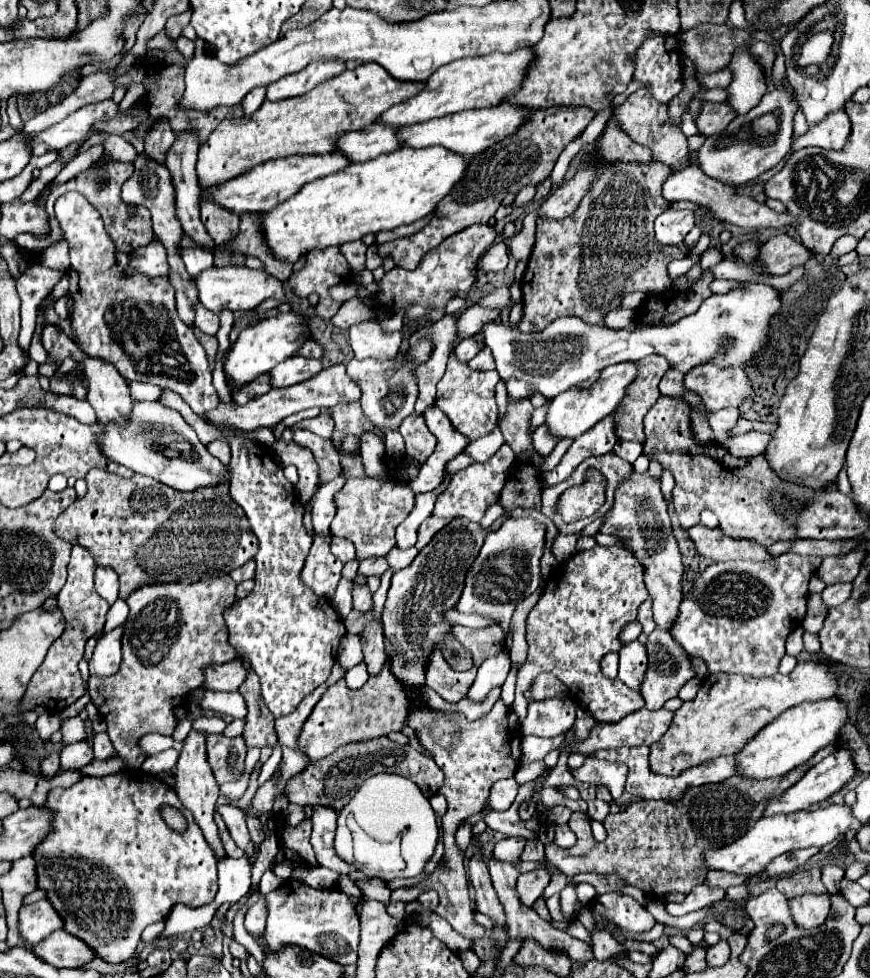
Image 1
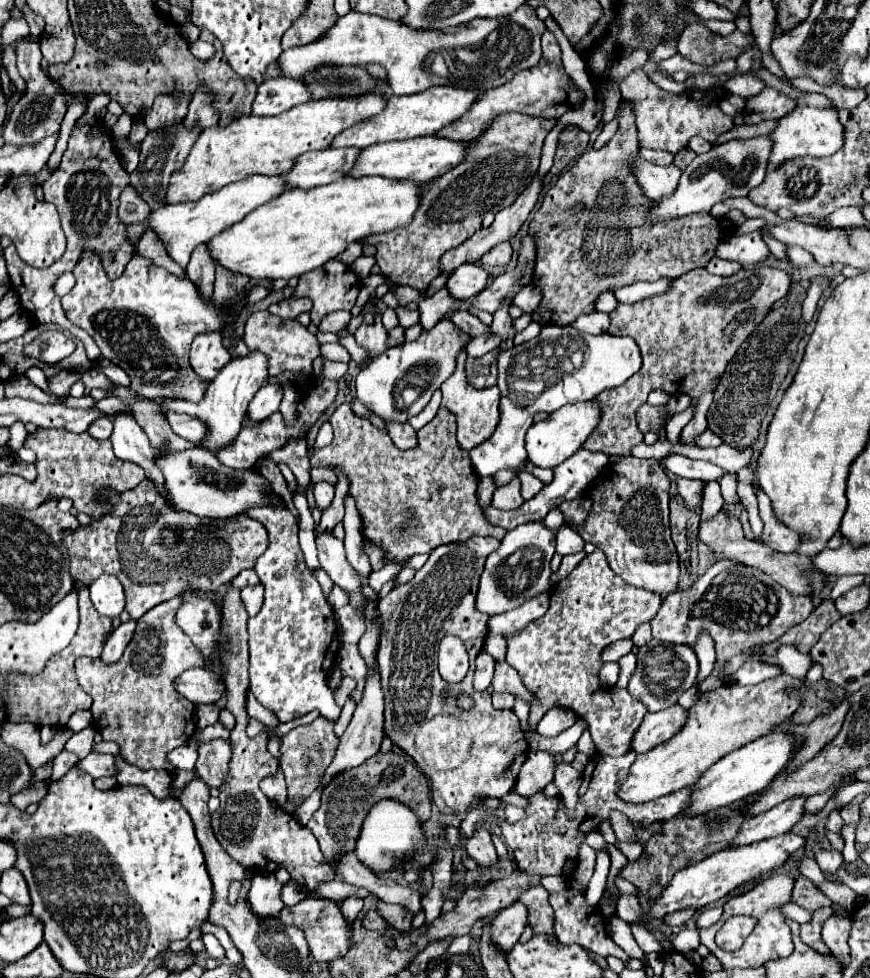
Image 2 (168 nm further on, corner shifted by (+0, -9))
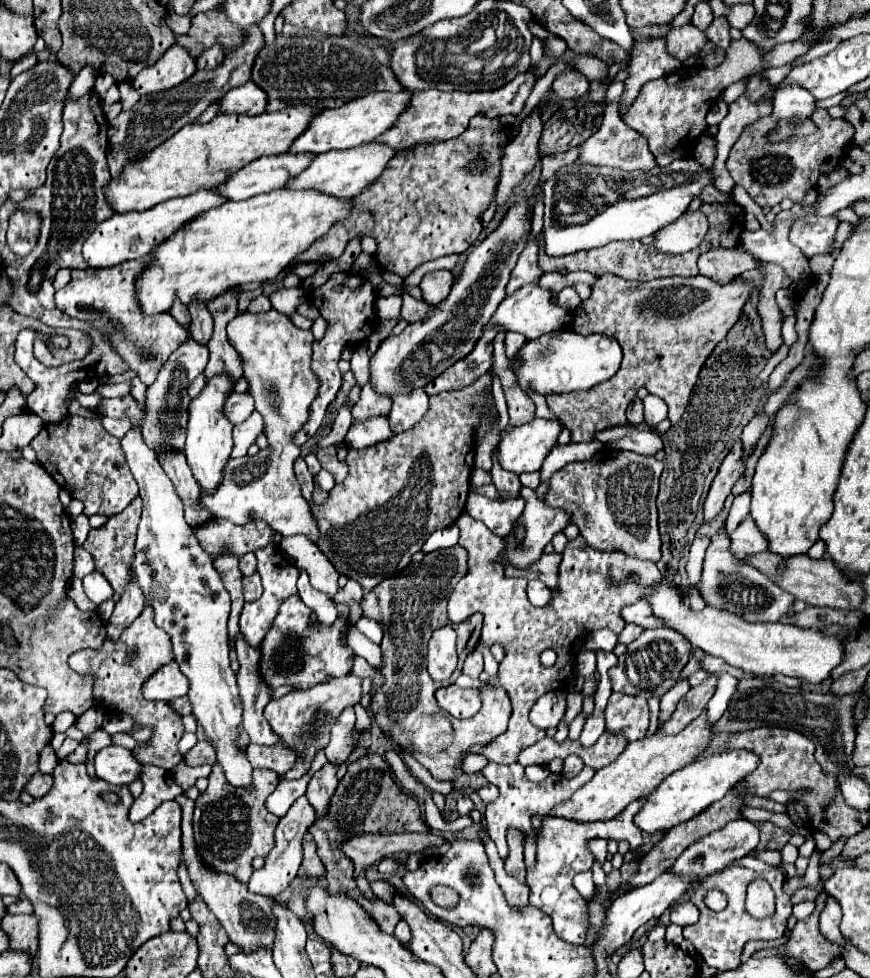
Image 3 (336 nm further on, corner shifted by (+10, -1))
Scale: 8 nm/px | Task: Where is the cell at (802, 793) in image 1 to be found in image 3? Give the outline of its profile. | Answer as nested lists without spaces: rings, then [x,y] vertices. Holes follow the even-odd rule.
[[[738,818],[738,820],[728,822],[724,828],[716,830],[716,832],[710,832],[706,838],[700,838],[692,846],[688,846],[678,856],[678,860],[670,866],[670,872],[686,876],[692,882],[702,882],[706,876],[724,870],[732,860],[738,860],[738,858],[754,852],[756,846],[758,846],[758,828],[756,828],[756,824],[750,822],[750,820]]]

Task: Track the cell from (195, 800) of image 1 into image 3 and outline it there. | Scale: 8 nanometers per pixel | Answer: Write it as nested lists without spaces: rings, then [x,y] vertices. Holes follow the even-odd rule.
[[[184,794],[176,798],[176,802],[182,808],[182,854],[190,872],[190,878],[196,886],[196,892],[204,898],[206,906],[214,912],[214,916],[220,920],[224,930],[228,932],[228,938],[238,944],[244,952],[256,950],[258,946],[270,948],[270,942],[274,942],[274,918],[270,918],[270,900],[260,894],[252,894],[246,884],[234,882],[228,874],[214,874],[214,870],[206,870],[202,862],[198,862],[198,854],[194,854],[194,836],[192,836],[192,810],[194,802],[188,800]]]

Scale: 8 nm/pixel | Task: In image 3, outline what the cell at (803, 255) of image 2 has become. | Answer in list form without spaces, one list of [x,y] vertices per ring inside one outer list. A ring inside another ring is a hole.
[[[735,185],[732,190],[734,201],[742,206],[746,212],[750,212],[750,214],[754,214],[754,216],[759,221],[761,228],[765,230],[770,230],[772,228],[772,224],[768,222],[765,217],[763,210],[750,196],[748,196],[748,192],[742,188],[742,186]]]

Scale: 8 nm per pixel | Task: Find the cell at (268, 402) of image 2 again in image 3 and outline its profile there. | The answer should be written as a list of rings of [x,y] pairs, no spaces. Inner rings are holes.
[[[232,394],[226,404],[224,404],[224,416],[230,420],[230,424],[240,424],[244,422],[254,410],[254,398],[246,394]]]

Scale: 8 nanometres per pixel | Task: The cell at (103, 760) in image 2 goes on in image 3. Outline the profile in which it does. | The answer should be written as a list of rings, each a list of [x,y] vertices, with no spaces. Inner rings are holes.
[[[108,746],[94,758],[96,776],[110,784],[130,784],[140,778],[142,764],[134,758],[132,750],[122,746]]]

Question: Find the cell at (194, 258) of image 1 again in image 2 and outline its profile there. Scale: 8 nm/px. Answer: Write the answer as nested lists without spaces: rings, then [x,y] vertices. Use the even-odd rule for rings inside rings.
[[[254,174],[248,176],[240,182],[234,182],[232,186],[224,186],[212,194],[206,194],[204,198],[196,200],[196,202],[184,202],[184,204],[170,204],[164,208],[158,208],[156,212],[150,214],[150,218],[144,224],[134,224],[128,226],[128,238],[132,242],[138,240],[138,236],[142,234],[144,226],[150,226],[158,238],[164,242],[168,254],[186,270],[188,262],[190,262],[190,254],[192,250],[202,244],[208,242],[210,238],[214,238],[216,234],[224,232],[226,228],[230,228],[232,224],[240,222],[246,214],[250,214],[252,210],[264,206],[266,202],[270,202],[272,198],[278,198],[280,194],[284,194],[288,190],[286,184],[286,176],[264,176],[264,174]]]

